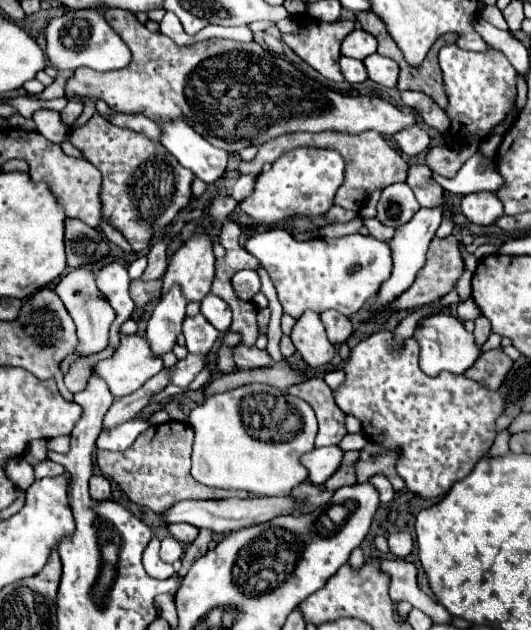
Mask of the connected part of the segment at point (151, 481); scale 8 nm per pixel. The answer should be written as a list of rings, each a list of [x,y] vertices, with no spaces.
[[[169,420],[159,424],[147,432],[143,432],[131,448],[125,452],[97,452],[97,464],[101,472],[115,480],[131,502],[151,508],[161,514],[167,512],[173,504],[181,500],[219,500],[219,498],[247,498],[247,492],[233,490],[217,490],[199,484],[189,468],[191,468],[191,444],[193,444],[193,428],[187,422]]]

